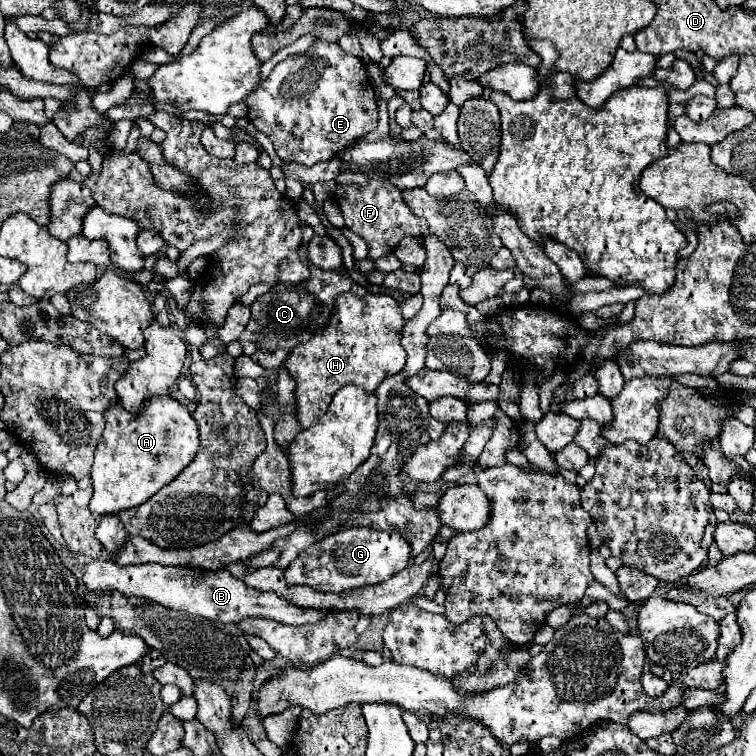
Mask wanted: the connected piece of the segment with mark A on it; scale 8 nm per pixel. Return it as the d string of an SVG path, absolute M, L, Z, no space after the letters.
M151 396L137 414L131 414L121 404L115 404L107 408L103 416L105 430L97 444L95 462L91 468L93 496L89 508L97 516L117 514L121 510L141 506L157 490L175 480L197 454L197 422L175 396Z

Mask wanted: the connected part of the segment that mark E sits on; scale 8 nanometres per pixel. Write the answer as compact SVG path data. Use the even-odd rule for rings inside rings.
M319 40L305 54L285 58L245 102L249 120L271 138L279 158L303 166L335 158L375 130L379 122L377 96L365 64L357 56L343 52L335 42Z

